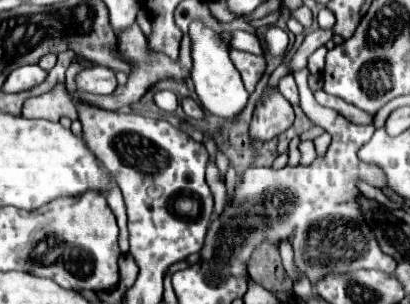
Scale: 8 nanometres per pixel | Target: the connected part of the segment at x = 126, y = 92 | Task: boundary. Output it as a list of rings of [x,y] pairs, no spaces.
[[[134,23],[130,29],[126,29],[124,33],[120,33],[118,49],[120,49],[120,53],[128,59],[128,63],[130,63],[130,67],[132,67],[126,85],[118,85],[116,91],[110,93],[110,95],[106,95],[106,97],[88,95],[88,93],[80,93],[80,91],[78,91],[78,93],[68,93],[74,103],[76,103],[76,101],[82,101],[82,103],[90,103],[90,105],[94,105],[94,107],[106,109],[106,111],[118,111],[118,109],[122,109],[122,107],[126,107],[126,105],[138,101],[138,99],[148,91],[148,87],[154,85],[156,81],[160,81],[160,79],[164,79],[164,77],[184,79],[184,77],[190,73],[190,39],[188,39],[188,35],[184,35],[184,39],[182,39],[182,47],[180,47],[180,57],[178,57],[178,61],[172,61],[170,57],[166,59],[164,53],[152,53],[152,49],[150,49],[148,43],[146,43],[144,33],[140,31],[140,27],[138,27],[136,23]]]

